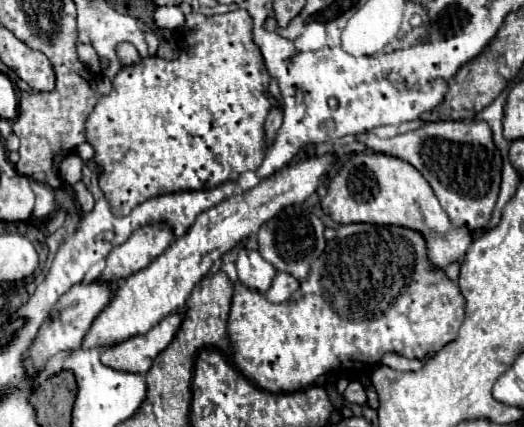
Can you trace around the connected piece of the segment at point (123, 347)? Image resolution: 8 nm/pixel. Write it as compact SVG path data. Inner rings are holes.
M173 312L171 316L163 318L155 328L151 328L145 336L133 336L125 342L109 346L101 354L101 362L105 366L111 366L113 370L145 374L151 368L155 356L165 350L173 340L177 328L181 326L181 320L183 312Z

